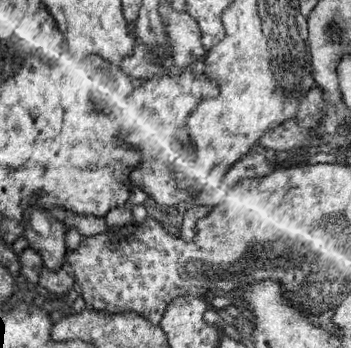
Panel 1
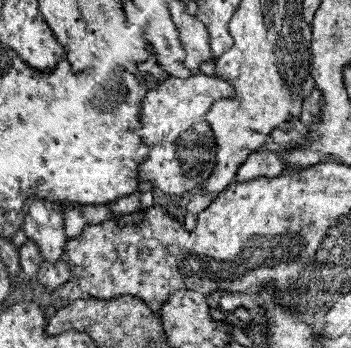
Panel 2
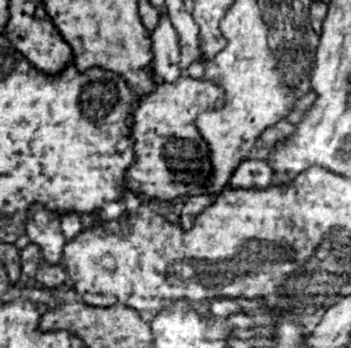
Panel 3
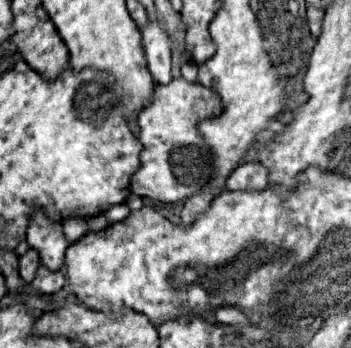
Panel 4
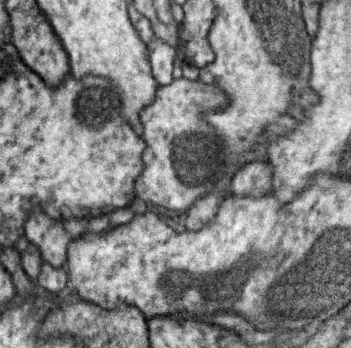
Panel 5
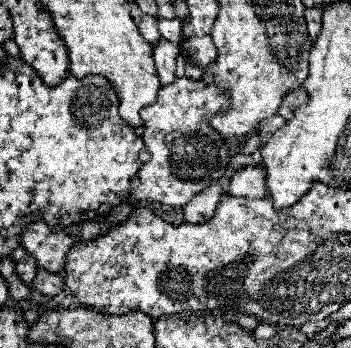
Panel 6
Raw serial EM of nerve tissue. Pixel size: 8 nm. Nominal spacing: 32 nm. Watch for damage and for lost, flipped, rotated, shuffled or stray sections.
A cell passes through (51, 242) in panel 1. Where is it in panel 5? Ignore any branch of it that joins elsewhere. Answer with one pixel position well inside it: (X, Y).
(50, 236)

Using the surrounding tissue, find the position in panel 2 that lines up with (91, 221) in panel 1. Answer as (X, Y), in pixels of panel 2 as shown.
(98, 209)

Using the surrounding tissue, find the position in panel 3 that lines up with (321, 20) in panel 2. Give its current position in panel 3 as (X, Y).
(329, 27)

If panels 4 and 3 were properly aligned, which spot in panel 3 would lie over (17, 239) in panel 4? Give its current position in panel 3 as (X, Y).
(17, 235)

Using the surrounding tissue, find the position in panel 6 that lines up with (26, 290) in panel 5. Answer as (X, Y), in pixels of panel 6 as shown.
(20, 293)

